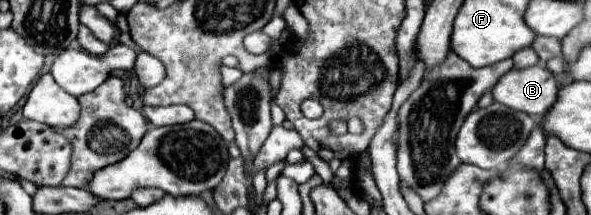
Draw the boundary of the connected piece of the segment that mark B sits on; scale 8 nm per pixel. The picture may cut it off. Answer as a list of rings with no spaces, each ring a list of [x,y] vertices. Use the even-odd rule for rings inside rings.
[[[542,65],[522,71],[510,69],[492,89],[494,101],[510,109],[524,111],[532,117],[544,117],[556,103],[558,79]]]

